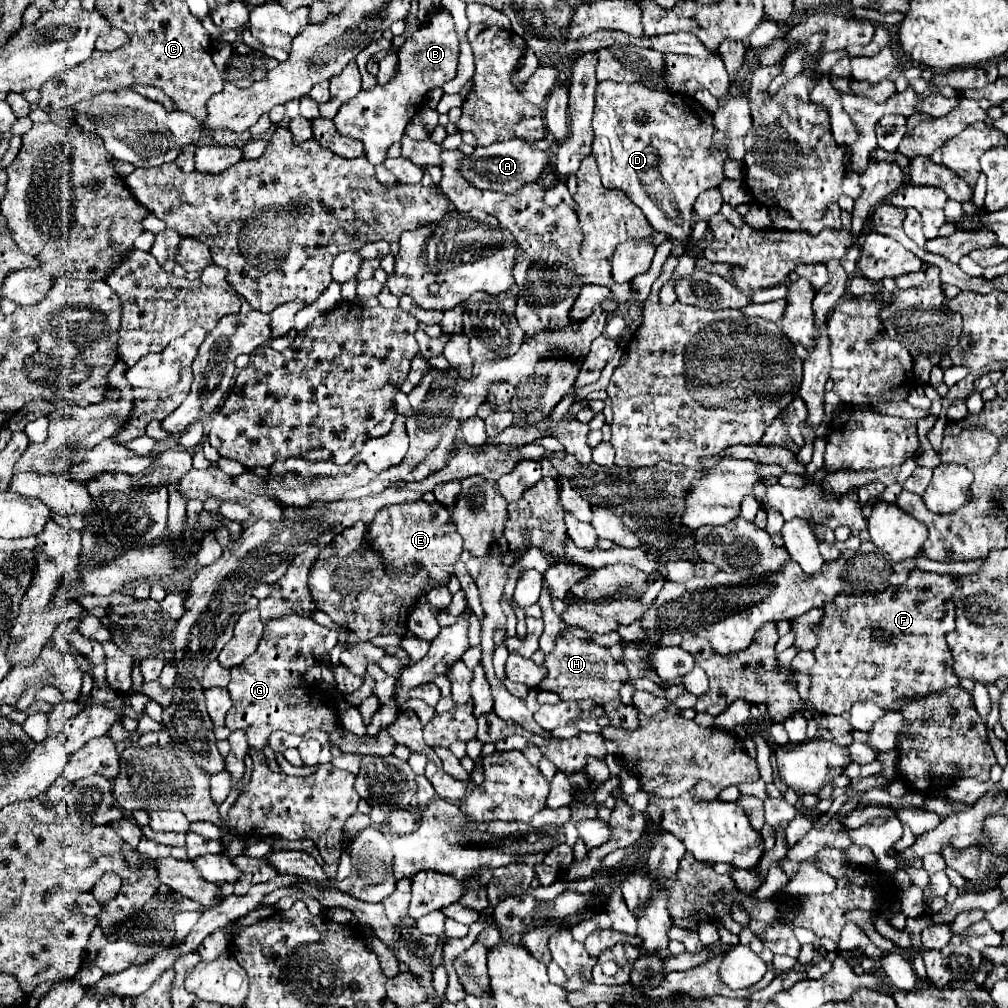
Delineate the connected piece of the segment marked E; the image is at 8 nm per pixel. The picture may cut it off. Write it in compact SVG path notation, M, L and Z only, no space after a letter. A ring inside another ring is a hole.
M424 500L404 502L382 508L368 526L368 540L372 548L380 550L388 560L388 572L416 572L424 568L430 578L446 584L454 572L454 564L462 552L462 538L458 536L452 516L440 504L426 504Z

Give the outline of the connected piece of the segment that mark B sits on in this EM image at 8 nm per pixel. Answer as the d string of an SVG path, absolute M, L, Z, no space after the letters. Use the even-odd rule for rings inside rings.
M440 8L436 10L424 24L424 28L416 30L398 50L398 72L396 76L386 82L384 86L378 84L376 88L372 90L362 90L356 98L348 100L346 104L342 104L334 116L334 124L338 128L338 132L346 134L346 136L352 136L352 138L358 138L364 142L364 152L366 152L366 158L376 166L380 162L386 160L386 150L398 142L404 134L404 128L408 126L408 122L412 120L412 116L420 110L422 106L422 100L426 96L426 92L434 90L434 88L442 88L444 82L452 80L456 76L456 64L458 64L458 34L456 34L456 28L454 28L454 20L452 20L452 14L446 10L446 8Z

